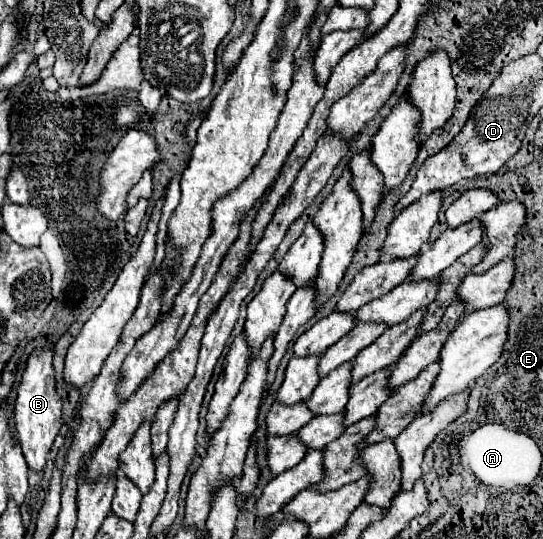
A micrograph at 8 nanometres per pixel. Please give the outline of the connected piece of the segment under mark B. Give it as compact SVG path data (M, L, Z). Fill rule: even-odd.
M54 346L36 348L28 360L26 368L22 372L22 380L18 384L18 398L16 398L16 440L24 452L24 458L32 470L42 470L46 464L46 454L52 448L54 438L58 436L58 430L62 426L62 406L64 398L56 390L56 378L54 378L54 366L52 366Z

